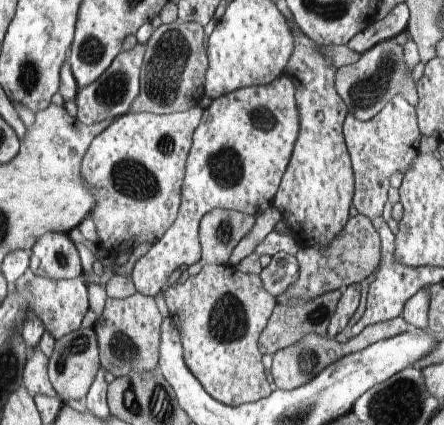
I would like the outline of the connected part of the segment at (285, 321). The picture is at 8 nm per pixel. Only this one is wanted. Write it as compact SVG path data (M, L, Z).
M334 290L330 293L324 293L324 295L320 295L312 301L300 303L300 305L282 305L282 303L278 303L272 314L272 321L268 323L264 335L260 338L259 347L264 355L267 353L268 355L274 355L276 351L294 345L296 341L300 341L304 335L310 335L310 333L316 333L322 335L322 337L327 335L327 329L342 294L343 290Z

